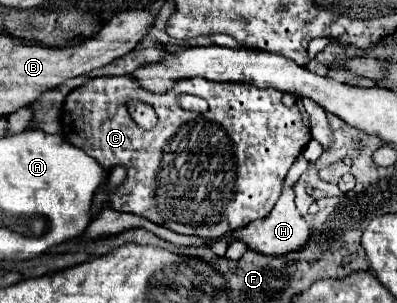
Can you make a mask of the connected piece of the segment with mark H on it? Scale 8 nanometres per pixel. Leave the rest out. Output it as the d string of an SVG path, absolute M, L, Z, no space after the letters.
M293 188L283 190L283 194L279 196L275 208L271 210L271 214L267 218L257 220L257 222L249 222L247 226L235 230L231 234L231 240L241 240L249 250L255 250L255 252L265 254L265 256L285 256L289 252L305 248L307 242L311 240L313 226L307 220L303 220L303 216L297 212L293 198L295 198Z

